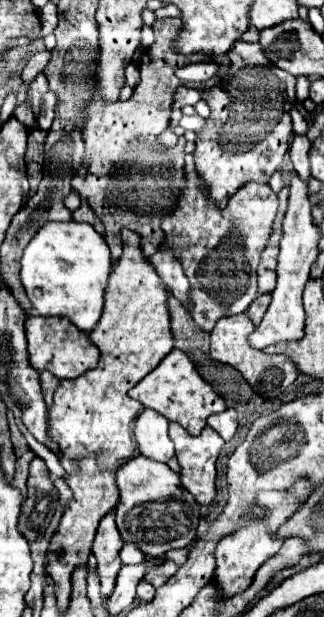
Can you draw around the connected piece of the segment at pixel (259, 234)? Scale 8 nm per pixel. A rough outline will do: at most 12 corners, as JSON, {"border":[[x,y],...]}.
{"border":[[246,182],[218,208],[188,188],[158,250],[190,280],[204,332],[246,312],[278,196]]}

